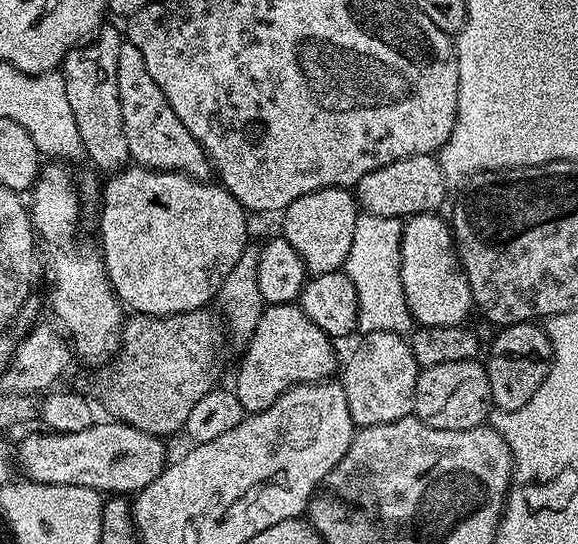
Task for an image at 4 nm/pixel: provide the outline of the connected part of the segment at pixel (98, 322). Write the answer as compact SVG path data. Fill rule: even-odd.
M49 162L42 167L41 175L31 189L33 204L31 200L28 210L33 220L34 233L39 237L40 247L41 244L45 247L45 256L49 259L50 292L47 308L53 311L52 319L66 328L64 331L71 337L72 351L76 355L78 352L83 359L90 360L93 366L97 366L106 358L112 357L120 345L123 305L117 299L109 275L105 272L104 259L97 254L81 256L77 249L81 200L64 167L68 168L61 162Z

